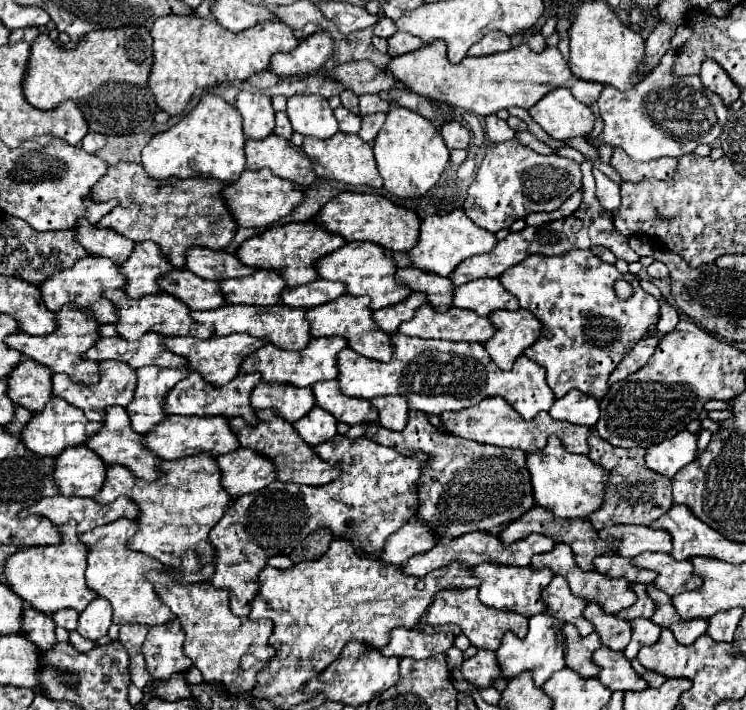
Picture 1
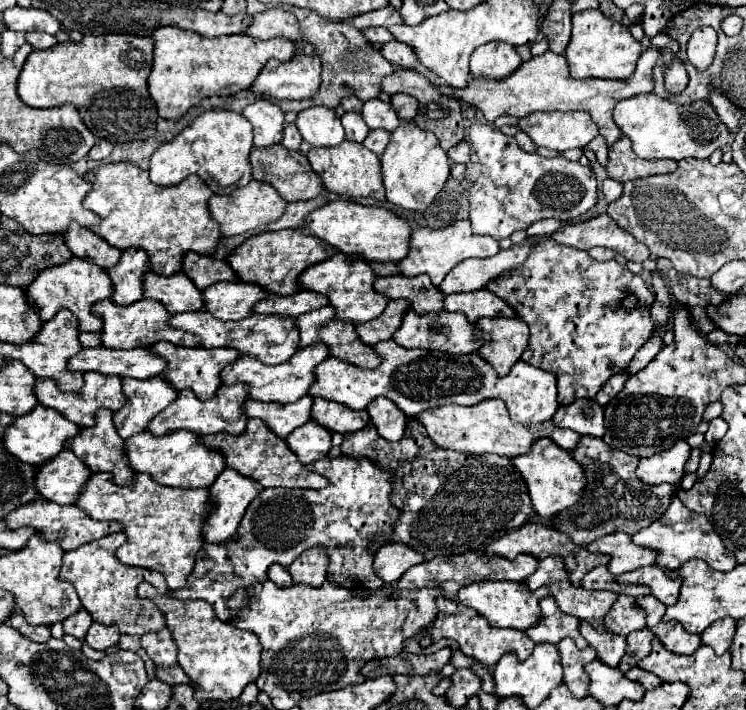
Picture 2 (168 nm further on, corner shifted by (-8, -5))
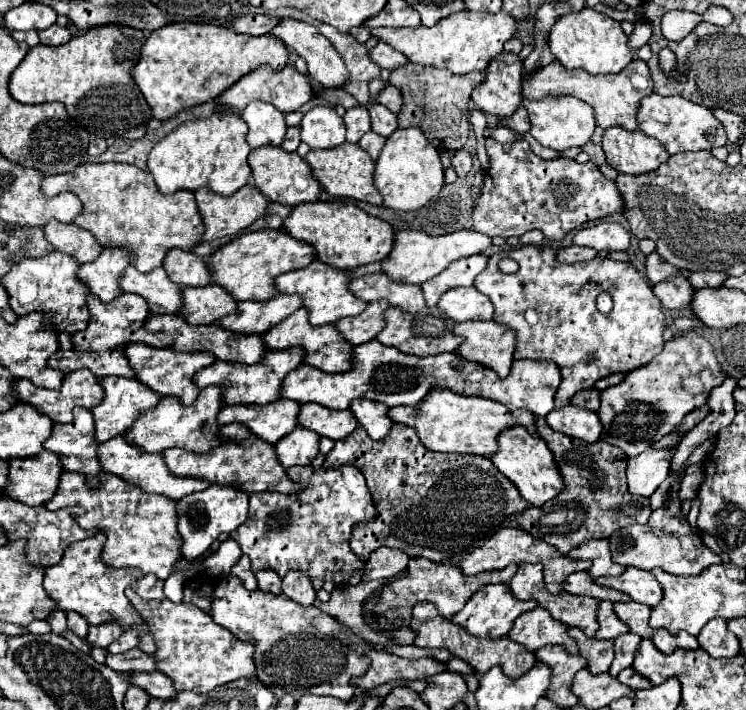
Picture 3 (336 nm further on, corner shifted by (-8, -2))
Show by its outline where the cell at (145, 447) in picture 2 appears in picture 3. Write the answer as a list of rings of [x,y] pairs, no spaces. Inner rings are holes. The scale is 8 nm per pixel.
[[[113,437],[105,443],[101,443],[99,449],[97,449],[97,459],[99,459],[99,465],[101,465],[103,473],[117,475],[119,479],[139,487],[145,493],[165,495],[173,501],[179,501],[181,497],[185,497],[189,493],[205,491],[209,487],[209,485],[205,485],[205,481],[189,481],[189,479],[173,477],[169,473],[169,469],[165,469],[165,463],[161,461],[159,453],[139,453],[139,449],[133,449],[133,445],[129,445],[129,441],[125,441],[123,437]]]

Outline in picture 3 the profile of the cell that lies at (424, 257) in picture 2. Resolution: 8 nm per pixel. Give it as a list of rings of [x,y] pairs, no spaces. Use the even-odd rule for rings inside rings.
[[[409,229],[409,231],[395,233],[393,249],[381,261],[381,267],[383,267],[383,273],[387,273],[391,281],[399,281],[399,283],[405,281],[405,283],[421,285],[421,283],[429,281],[431,277],[439,275],[443,269],[447,269],[447,265],[451,261],[481,253],[487,247],[491,247],[491,239],[477,231],[457,231],[457,233],[449,233],[449,235],[441,235],[441,237],[431,237],[423,231]]]

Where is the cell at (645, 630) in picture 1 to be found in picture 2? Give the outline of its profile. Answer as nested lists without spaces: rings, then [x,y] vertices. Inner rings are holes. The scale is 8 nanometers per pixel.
[[[649,628],[631,632],[631,634],[627,636],[629,646],[627,646],[627,652],[625,652],[619,668],[621,668],[623,672],[627,672],[627,670],[631,670],[633,666],[637,666],[637,662],[651,652],[651,642],[653,642],[653,638],[655,638],[655,634],[649,632]]]

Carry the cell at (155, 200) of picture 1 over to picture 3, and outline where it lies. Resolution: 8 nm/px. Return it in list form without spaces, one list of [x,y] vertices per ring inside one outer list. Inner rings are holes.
[[[83,163],[71,173],[51,175],[41,181],[41,191],[47,197],[71,191],[83,203],[83,211],[73,223],[93,233],[101,247],[123,247],[129,251],[129,263],[149,273],[161,267],[165,253],[173,247],[191,251],[203,233],[203,221],[189,191],[163,195],[147,171],[129,163]]]

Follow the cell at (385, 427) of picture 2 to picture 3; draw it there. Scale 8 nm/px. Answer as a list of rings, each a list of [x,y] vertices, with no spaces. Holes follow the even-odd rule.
[[[355,399],[349,405],[349,411],[357,417],[359,425],[367,431],[371,439],[381,439],[391,429],[391,421],[387,417],[387,405],[381,405],[379,401],[369,399]]]

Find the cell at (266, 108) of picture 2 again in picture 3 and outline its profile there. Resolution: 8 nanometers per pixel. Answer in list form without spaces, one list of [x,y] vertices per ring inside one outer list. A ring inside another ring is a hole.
[[[251,101],[243,113],[241,119],[247,123],[247,143],[249,147],[257,149],[263,145],[281,145],[285,139],[285,115],[279,113],[271,103],[265,101]]]

